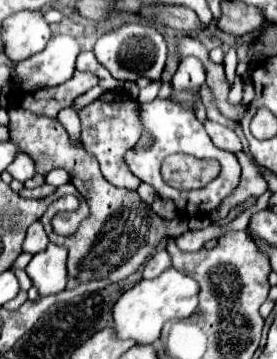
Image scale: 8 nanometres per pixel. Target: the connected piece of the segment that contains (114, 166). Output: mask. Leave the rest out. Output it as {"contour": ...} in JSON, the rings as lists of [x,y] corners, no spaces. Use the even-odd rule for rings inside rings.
{"contour":[[[124,88],[108,90],[102,96],[98,96],[90,106],[86,106],[80,112],[80,122],[82,122],[82,146],[88,154],[92,154],[102,170],[102,176],[114,184],[114,186],[124,186],[128,190],[136,190],[140,180],[130,172],[126,166],[124,154],[138,142],[142,134],[142,122],[138,118],[138,102],[126,92]]]}

